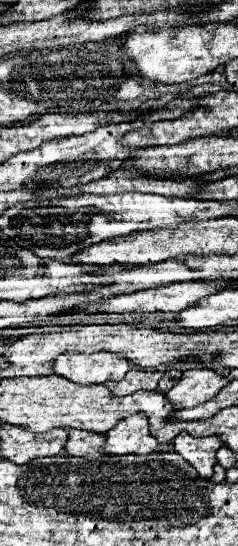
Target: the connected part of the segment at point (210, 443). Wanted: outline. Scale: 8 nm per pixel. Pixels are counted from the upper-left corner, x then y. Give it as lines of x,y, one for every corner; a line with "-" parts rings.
181,432
173,440
173,450
179,452
205,480
213,476
213,466
217,464
215,454
219,448
221,448
221,440
215,436
195,438
195,436
189,436
187,432

